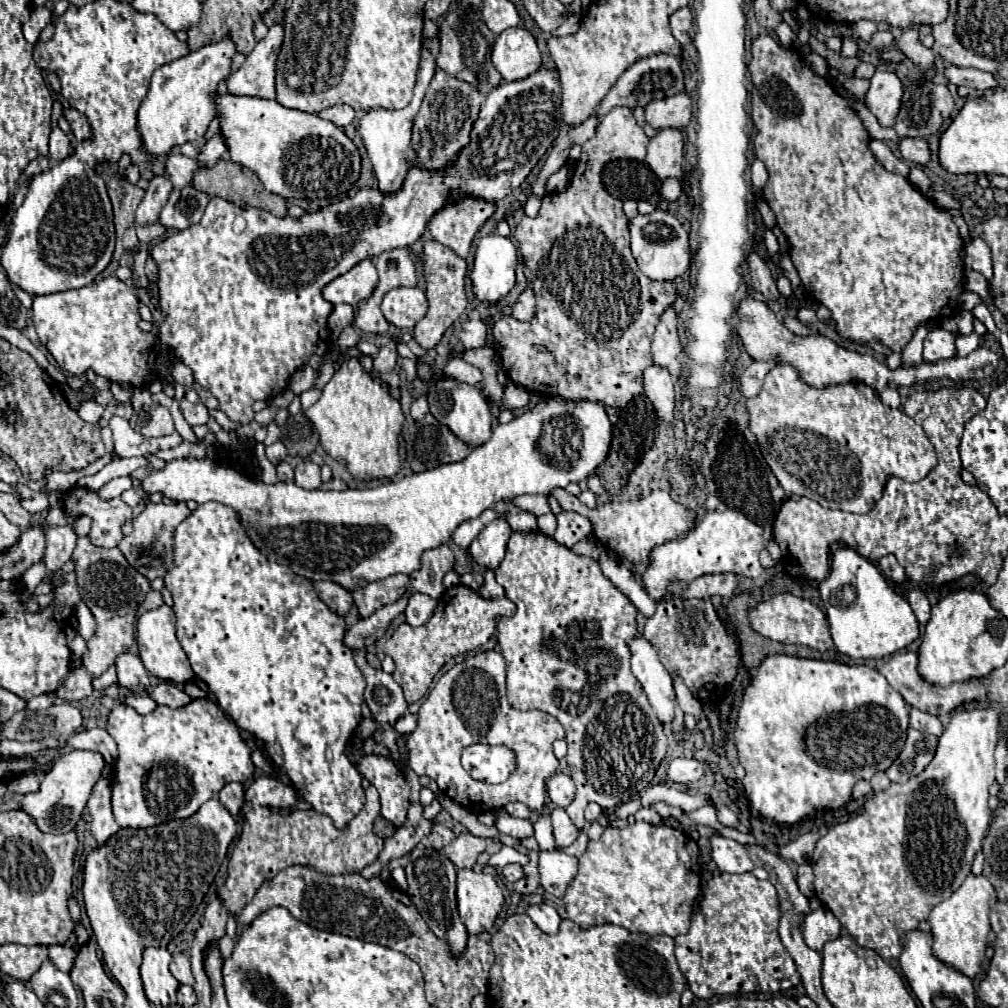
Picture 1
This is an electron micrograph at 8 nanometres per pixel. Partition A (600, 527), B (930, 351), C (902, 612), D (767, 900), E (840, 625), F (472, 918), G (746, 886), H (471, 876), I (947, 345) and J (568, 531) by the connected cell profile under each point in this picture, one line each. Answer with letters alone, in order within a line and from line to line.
A
B I
C E
D G
F H
J

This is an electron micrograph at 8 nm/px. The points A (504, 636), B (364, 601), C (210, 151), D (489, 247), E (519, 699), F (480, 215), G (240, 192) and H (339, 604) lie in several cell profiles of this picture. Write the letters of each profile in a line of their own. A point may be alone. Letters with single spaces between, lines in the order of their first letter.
A E
B
C
D
F
G
H

